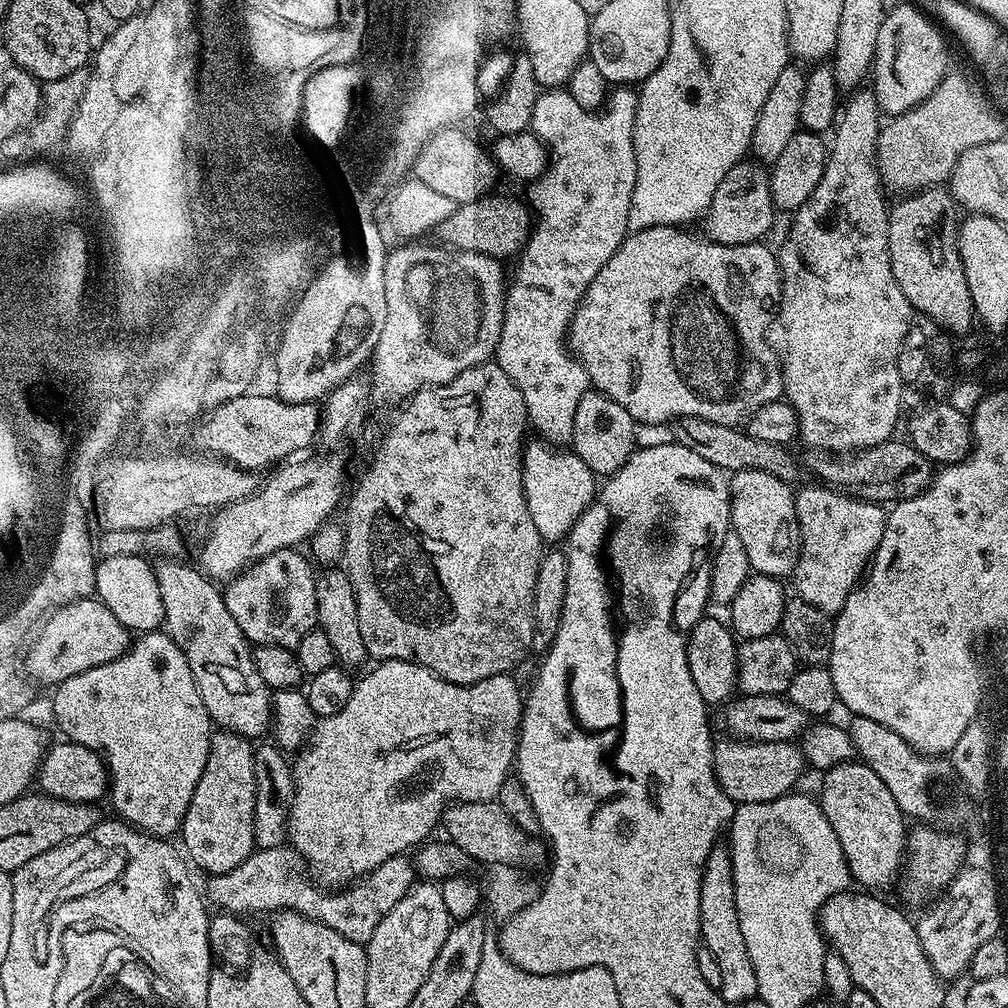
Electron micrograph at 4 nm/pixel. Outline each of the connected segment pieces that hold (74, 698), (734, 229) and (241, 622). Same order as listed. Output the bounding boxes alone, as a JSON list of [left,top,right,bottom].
[[52,631,214,838],[702,162,778,244],[224,548,317,649]]

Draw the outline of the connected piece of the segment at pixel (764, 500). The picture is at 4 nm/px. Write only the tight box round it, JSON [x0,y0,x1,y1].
[728,470,801,577]

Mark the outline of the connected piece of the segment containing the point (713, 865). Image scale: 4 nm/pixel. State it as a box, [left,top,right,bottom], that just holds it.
[700,847,758,1006]

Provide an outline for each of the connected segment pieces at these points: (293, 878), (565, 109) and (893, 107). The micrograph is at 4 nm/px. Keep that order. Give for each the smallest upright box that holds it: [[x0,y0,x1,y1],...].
[[206,846,417,946],[495,86,638,446],[870,2,950,118]]

